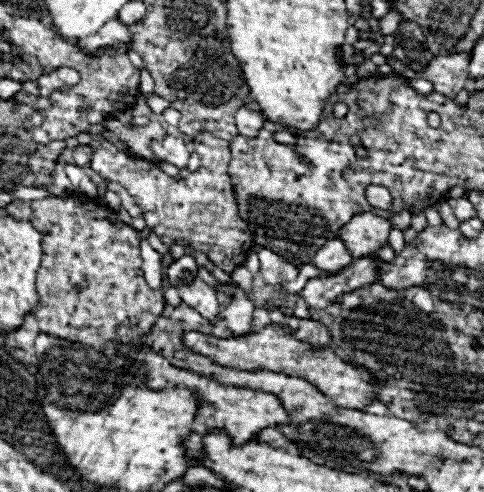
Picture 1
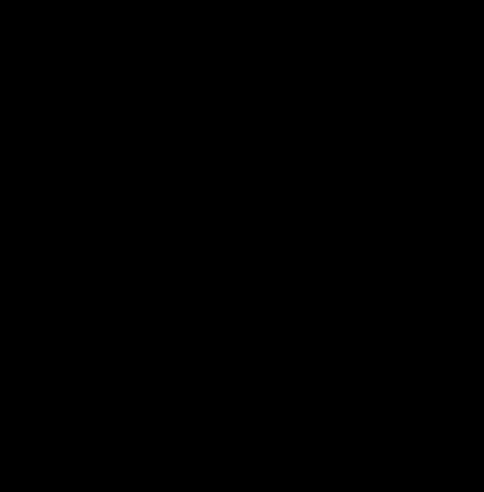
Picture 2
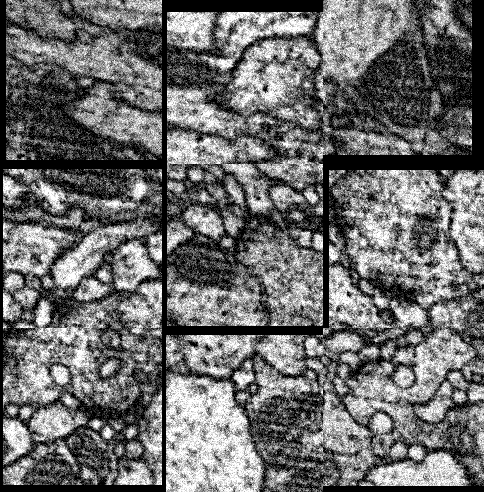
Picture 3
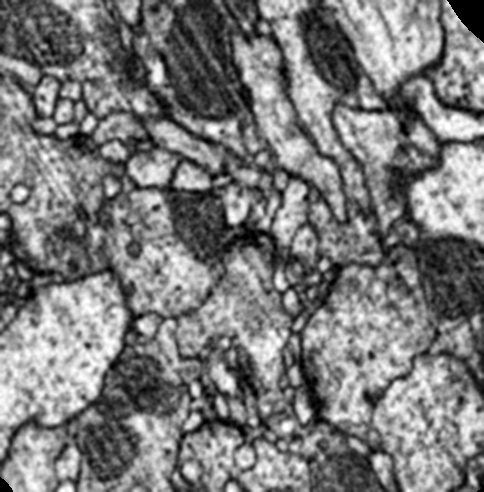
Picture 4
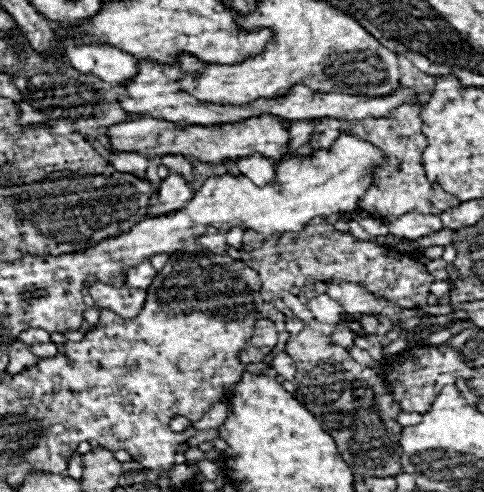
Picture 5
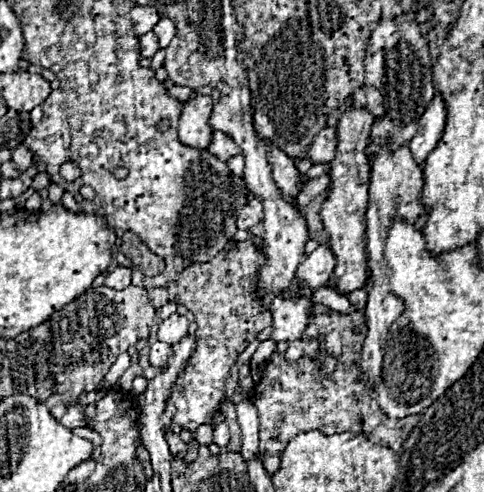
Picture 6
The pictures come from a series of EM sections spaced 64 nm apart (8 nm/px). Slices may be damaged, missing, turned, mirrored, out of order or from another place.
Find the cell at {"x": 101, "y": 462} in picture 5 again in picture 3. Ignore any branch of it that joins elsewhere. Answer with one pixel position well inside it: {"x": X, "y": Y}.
{"x": 53, "y": 422}

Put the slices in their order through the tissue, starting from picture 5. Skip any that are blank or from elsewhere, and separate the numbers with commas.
5, 6, 1, 4, 3

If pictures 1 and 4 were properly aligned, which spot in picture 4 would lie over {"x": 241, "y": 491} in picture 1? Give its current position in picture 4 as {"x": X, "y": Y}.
{"x": 421, "y": 79}

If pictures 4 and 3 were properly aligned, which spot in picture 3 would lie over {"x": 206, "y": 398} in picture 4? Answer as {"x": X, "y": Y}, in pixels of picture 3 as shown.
{"x": 335, "y": 365}

